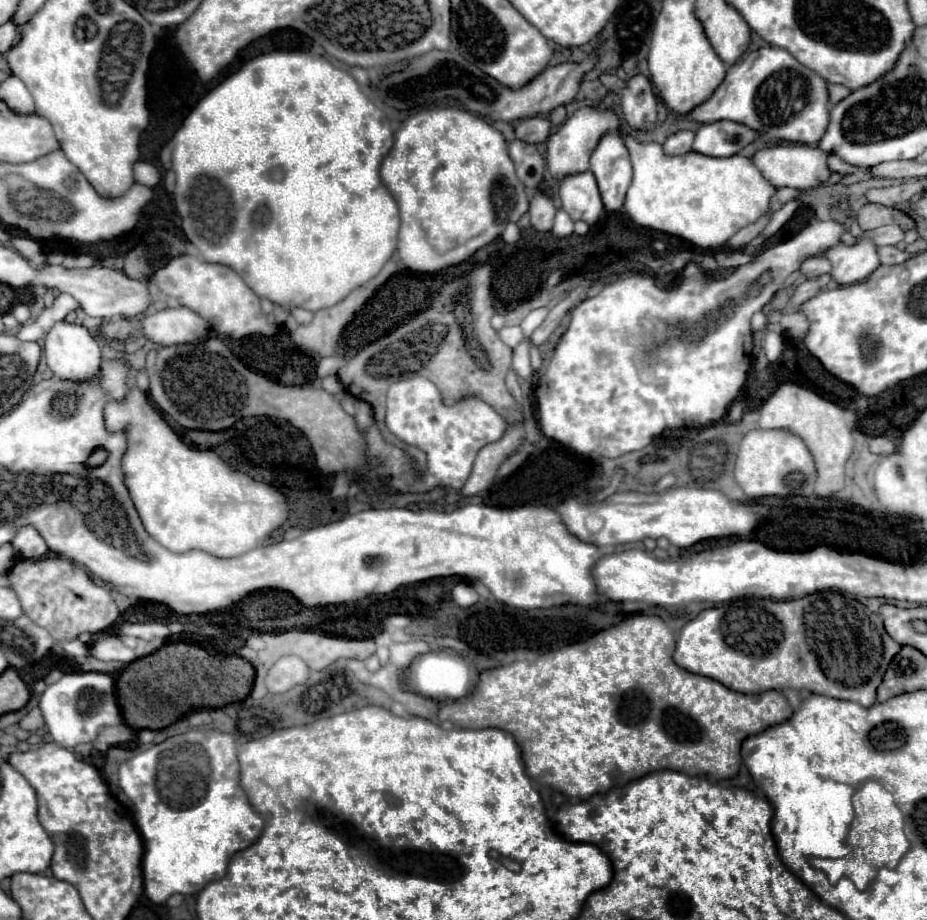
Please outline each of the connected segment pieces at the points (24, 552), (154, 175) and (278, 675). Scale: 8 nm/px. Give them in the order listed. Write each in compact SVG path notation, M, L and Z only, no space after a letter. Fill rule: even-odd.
M33 526L19 528L11 546L19 558L43 558L49 552L45 540Z
M135 162L135 166L133 166L133 176L135 176L135 180L137 180L139 184L149 186L149 188L157 186L157 184L159 184L159 178L161 178L159 170L157 170L153 164L149 164L149 162Z
M283 656L275 662L275 668L267 674L267 688L269 692L287 692L297 684L307 682L309 668L301 658Z

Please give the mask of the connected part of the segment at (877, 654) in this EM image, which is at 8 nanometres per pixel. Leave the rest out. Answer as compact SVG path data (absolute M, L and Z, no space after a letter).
M815 592L795 600L741 598L731 604L707 608L681 628L673 660L689 672L719 680L723 686L743 694L765 692L769 688L795 688L873 706L875 690L899 650L901 646L885 632L881 616L867 610L859 600L839 592Z

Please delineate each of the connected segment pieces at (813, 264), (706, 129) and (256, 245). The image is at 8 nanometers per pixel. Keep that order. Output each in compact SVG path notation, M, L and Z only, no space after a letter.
M815 256L815 258L809 258L801 264L801 272L807 278L817 278L821 274L829 274L831 272L831 262L823 256Z
M731 120L703 124L697 130L693 150L707 156L733 156L751 144L759 132Z
M275 50L245 62L233 76L223 80L205 98L199 100L199 104L193 108L193 112L185 118L185 122L173 136L173 172L177 176L173 196L187 240L199 250L203 260L233 268L259 298L267 298L285 308L299 306L311 312L335 306L351 290L363 286L367 280L377 276L383 264L393 256L397 246L397 202L379 178L381 162L393 146L393 130L387 128L383 120L385 114L361 92L355 78L349 72L333 66L325 56L311 56L309 52L301 50Z

